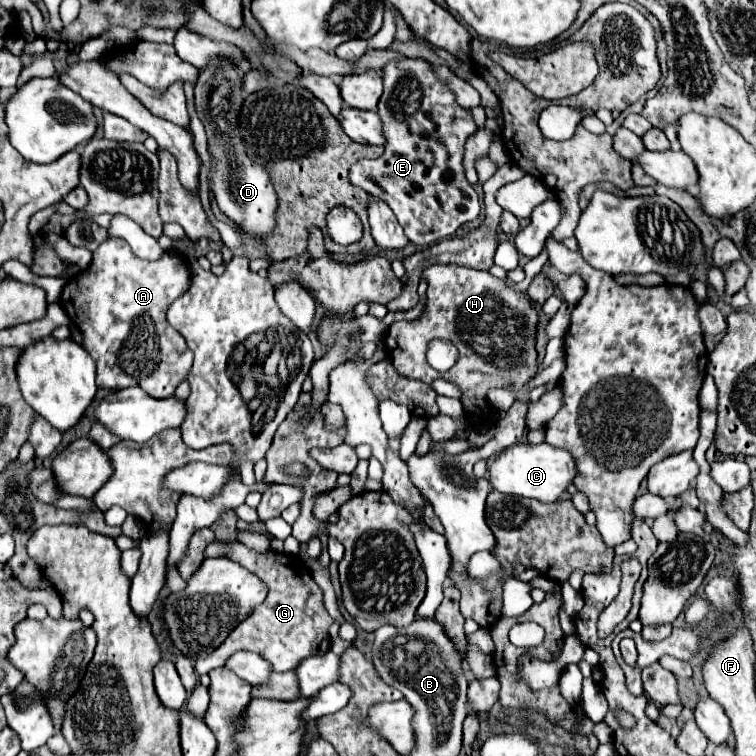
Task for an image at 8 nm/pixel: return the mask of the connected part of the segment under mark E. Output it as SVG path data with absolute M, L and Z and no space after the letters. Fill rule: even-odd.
M405 57L397 63L387 63L383 69L385 91L379 101L377 113L383 119L385 129L385 153L379 159L361 159L349 171L349 181L355 187L365 189L367 193L383 199L395 213L399 225L413 245L429 247L445 237L451 237L461 225L473 221L479 215L479 195L469 185L463 167L465 143L471 135L477 133L477 125L469 109L457 105L457 99L449 85L443 79L437 79L431 63L423 59Z

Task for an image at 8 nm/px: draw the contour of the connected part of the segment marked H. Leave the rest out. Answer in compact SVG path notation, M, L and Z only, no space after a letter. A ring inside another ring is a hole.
M431 265L423 271L423 277L429 281L429 303L427 311L417 321L397 321L389 327L385 347L393 359L395 369L405 375L409 373L411 379L437 379L443 377L451 383L455 383L461 391L461 401L465 407L465 413L481 413L483 419L487 419L487 413L491 411L485 395L491 389L497 387L509 387L515 393L515 401L525 401L529 397L529 389L525 389L525 383L537 375L537 351L535 351L535 335L537 335L537 323L539 323L539 311L533 307L533 303L527 299L525 293L515 291L513 287L505 285L505 281L493 277L489 271L469 269L461 265ZM431 339L449 339L459 349L459 361L455 367L451 367L445 373L435 371L431 365L425 363L425 347Z

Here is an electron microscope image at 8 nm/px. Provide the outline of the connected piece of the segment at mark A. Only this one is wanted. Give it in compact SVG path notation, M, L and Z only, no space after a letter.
M107 239L93 251L91 265L65 285L61 305L83 333L81 347L97 363L99 387L117 391L137 385L155 399L173 395L193 365L193 351L167 323L165 313L187 289L189 269L175 251L165 251L157 261L143 261L121 239Z

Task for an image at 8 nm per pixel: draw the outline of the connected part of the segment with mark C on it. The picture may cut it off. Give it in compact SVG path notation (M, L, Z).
M517 443L505 449L489 467L489 483L493 489L507 495L537 499L541 503L557 501L563 495L563 491L573 483L575 475L577 467L571 453L559 447L551 447L549 443L539 443L539 445Z

